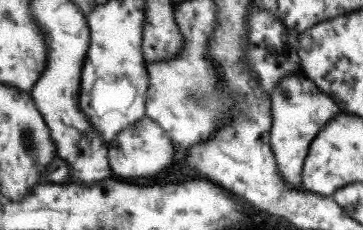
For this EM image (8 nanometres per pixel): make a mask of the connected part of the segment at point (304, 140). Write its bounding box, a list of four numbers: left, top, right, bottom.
[271,71,344,189]

